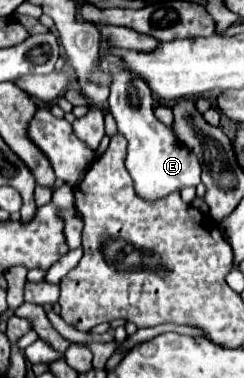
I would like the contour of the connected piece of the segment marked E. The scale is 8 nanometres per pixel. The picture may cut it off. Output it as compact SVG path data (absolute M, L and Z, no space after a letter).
M100 42L100 56L102 60L106 60L106 68L110 68L110 72L114 72L114 84L110 86L110 98L108 98L108 110L112 112L116 124L118 124L118 132L128 140L128 154L126 154L126 170L134 182L134 190L136 194L146 200L146 202L156 202L162 200L166 196L170 196L172 192L180 192L188 186L198 186L200 184L200 162L194 156L194 152L190 152L190 148L186 144L182 144L176 136L174 130L168 128L166 124L162 124L156 114L154 114L154 102L152 102L152 92L150 88L146 88L144 80L138 80L138 76L130 76L130 72L122 72L122 68L118 66L118 60L114 60L114 56L108 54L110 44L108 42Z

